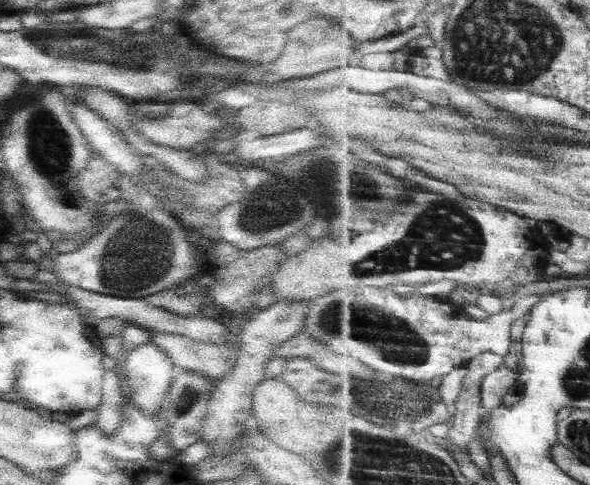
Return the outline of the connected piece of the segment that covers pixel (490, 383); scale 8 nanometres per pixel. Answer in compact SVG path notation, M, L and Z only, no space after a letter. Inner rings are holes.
M505 366L486 376L481 386L484 417L502 406L502 398L515 390L517 380L518 372Z

